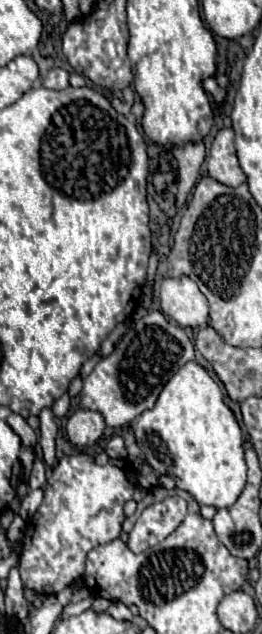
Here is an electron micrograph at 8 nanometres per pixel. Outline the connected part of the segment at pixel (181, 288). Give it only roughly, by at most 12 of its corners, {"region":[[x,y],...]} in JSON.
{"region":[[182,277],[160,285],[162,313],[180,327],[208,325],[208,299]]}

